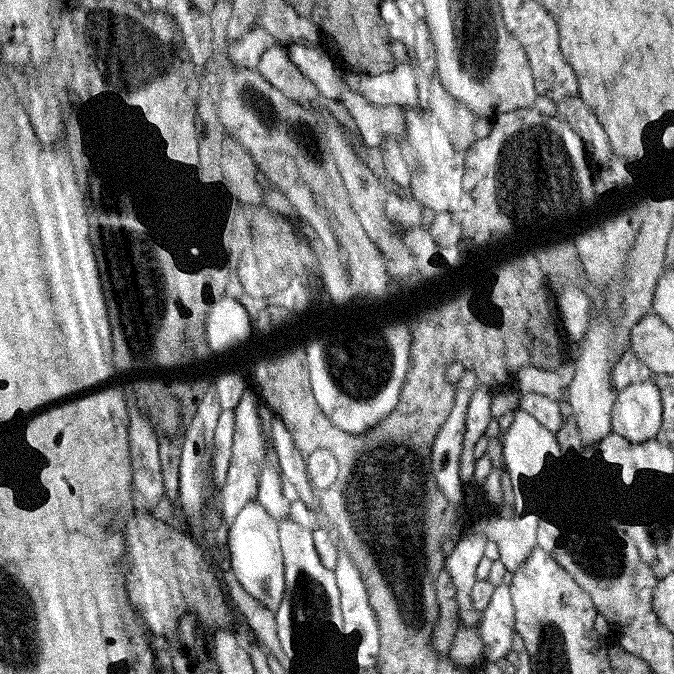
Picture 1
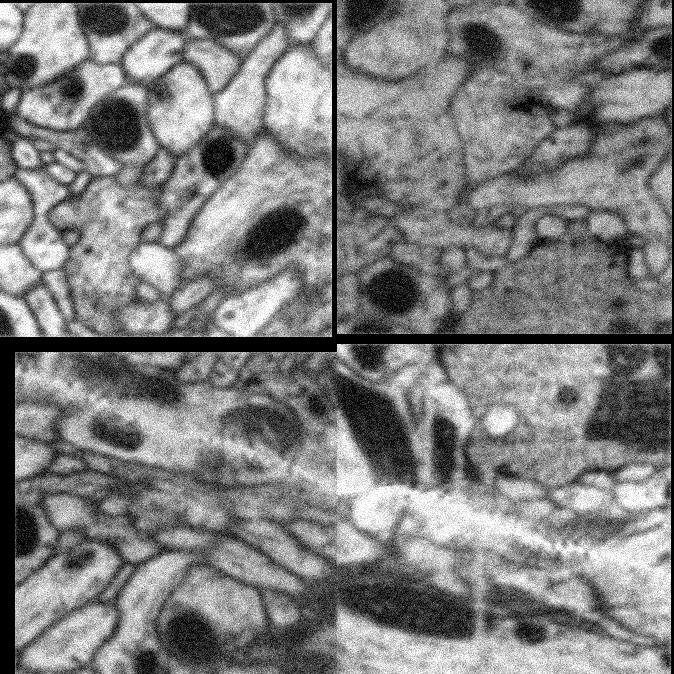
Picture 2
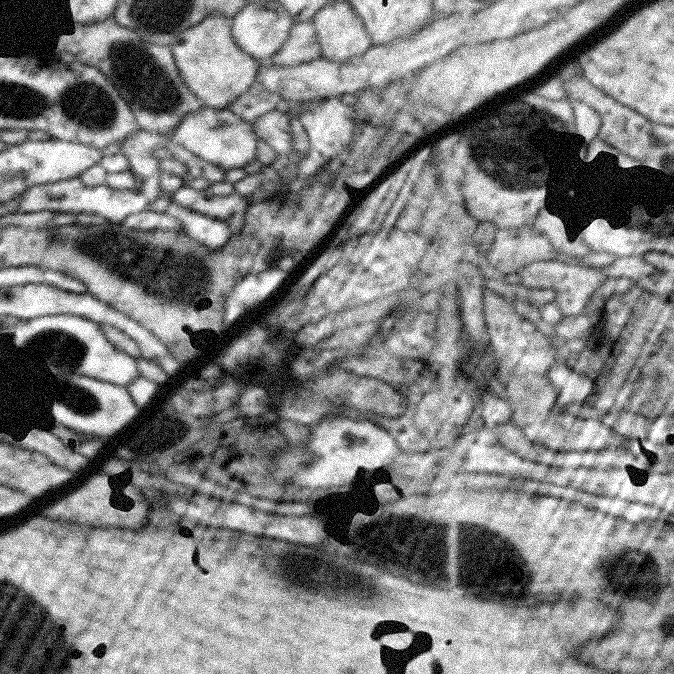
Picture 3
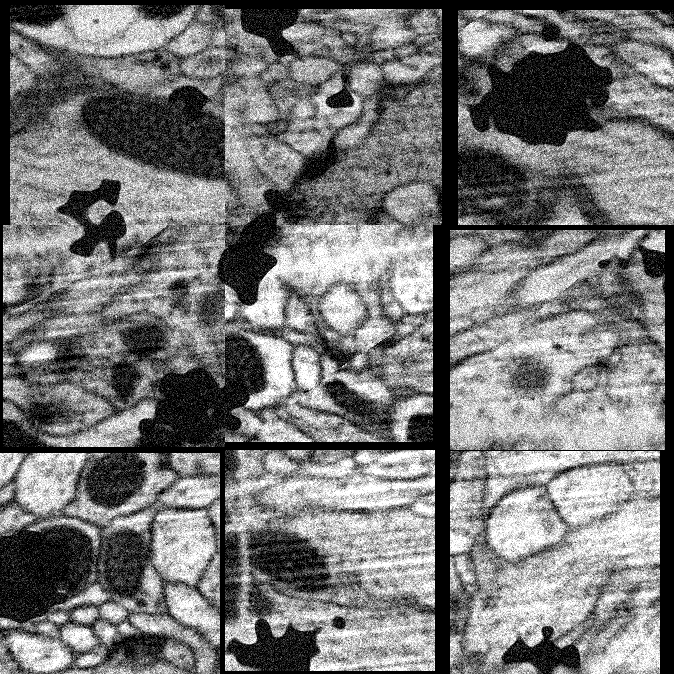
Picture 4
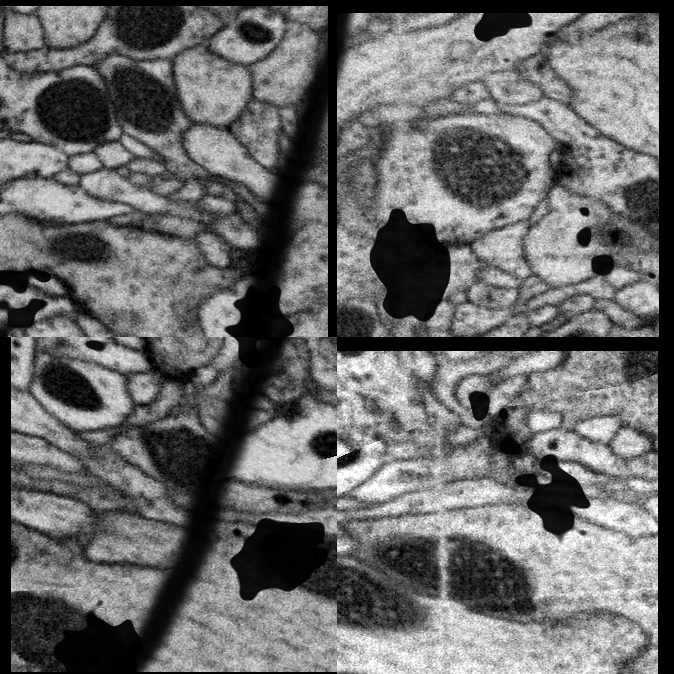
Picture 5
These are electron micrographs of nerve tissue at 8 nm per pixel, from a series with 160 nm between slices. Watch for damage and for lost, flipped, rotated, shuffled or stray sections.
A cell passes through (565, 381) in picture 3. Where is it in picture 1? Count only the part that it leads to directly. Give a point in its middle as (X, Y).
(275, 65)

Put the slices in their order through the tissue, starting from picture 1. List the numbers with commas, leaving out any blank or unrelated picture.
1, 3, 5, 4, 2

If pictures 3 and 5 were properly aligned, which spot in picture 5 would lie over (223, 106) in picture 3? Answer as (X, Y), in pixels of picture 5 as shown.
(217, 116)

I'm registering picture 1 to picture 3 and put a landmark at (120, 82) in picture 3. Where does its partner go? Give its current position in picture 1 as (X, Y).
(581, 565)

